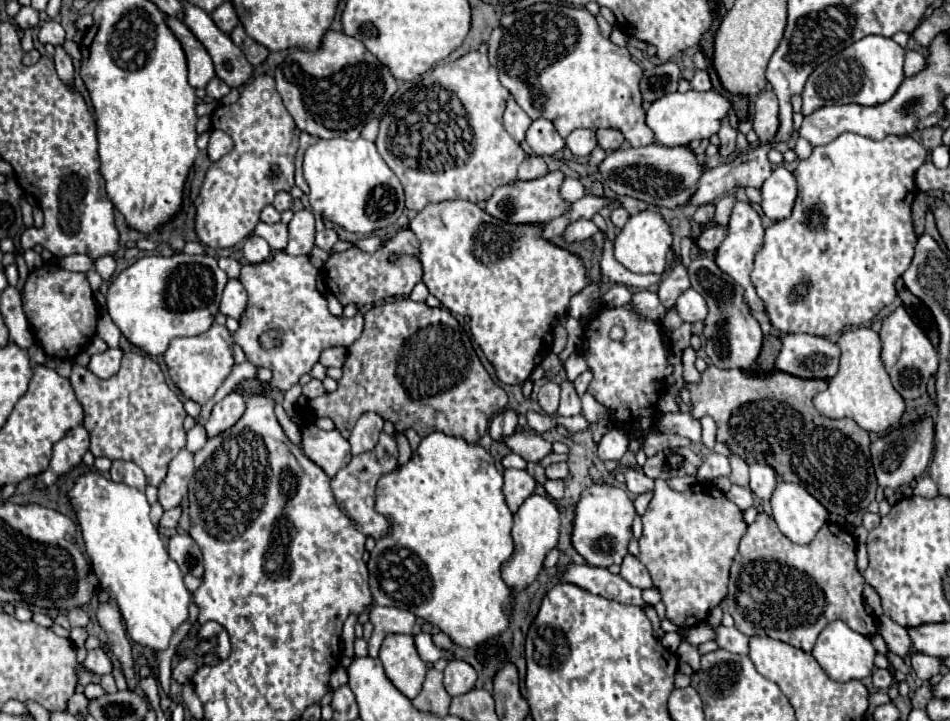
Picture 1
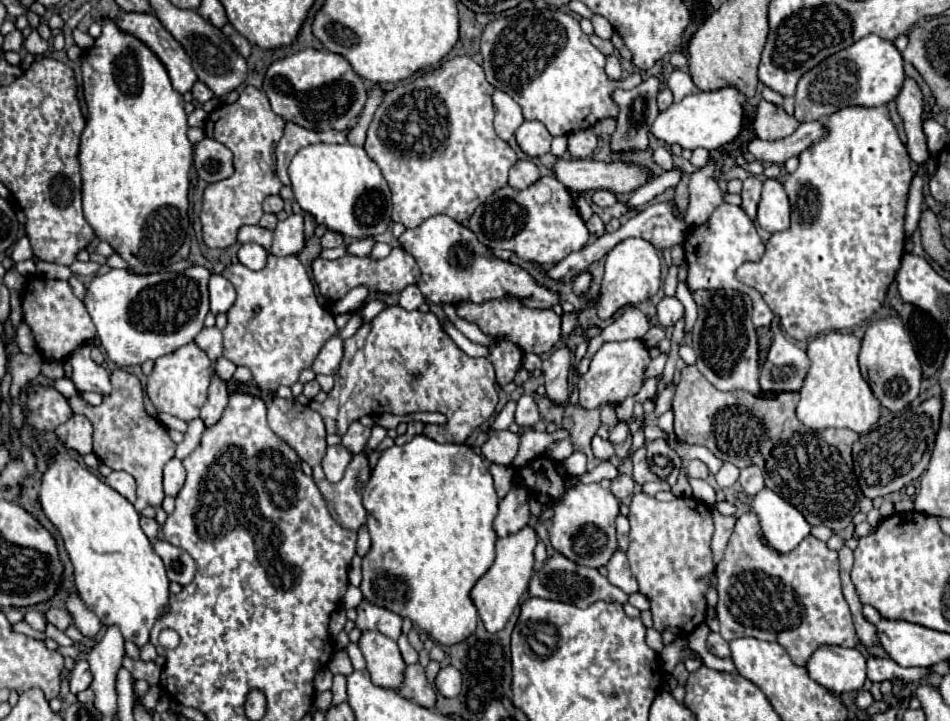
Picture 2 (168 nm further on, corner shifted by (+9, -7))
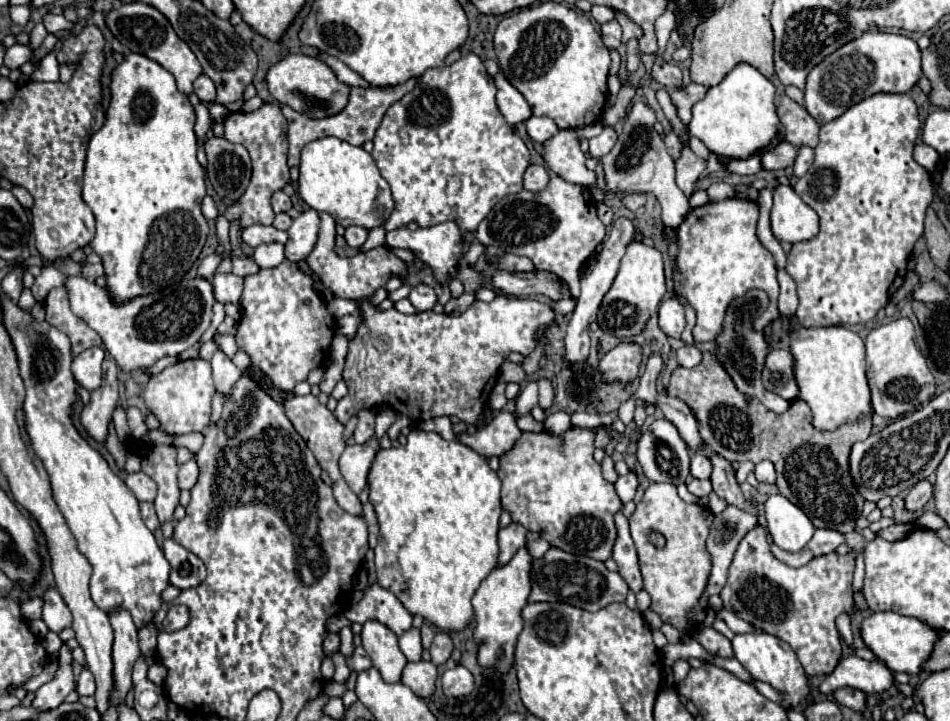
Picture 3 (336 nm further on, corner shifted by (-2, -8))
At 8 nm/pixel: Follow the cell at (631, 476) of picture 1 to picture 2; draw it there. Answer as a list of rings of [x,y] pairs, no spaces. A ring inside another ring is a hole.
[[[618,475],[618,477],[612,481],[612,487],[610,487],[610,491],[614,493],[614,497],[616,497],[618,501],[630,497],[630,495],[634,493],[634,489],[636,489],[636,485],[634,485],[632,477],[628,477],[628,475]]]

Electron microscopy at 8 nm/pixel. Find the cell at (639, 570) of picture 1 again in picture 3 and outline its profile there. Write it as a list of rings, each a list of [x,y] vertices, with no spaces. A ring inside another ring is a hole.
[[[623,514],[615,516],[615,526],[617,526],[617,542],[613,546],[613,560],[619,566],[619,574],[627,582],[627,586],[637,594],[643,590],[643,578],[639,572],[637,564],[637,552],[629,534],[629,520]]]

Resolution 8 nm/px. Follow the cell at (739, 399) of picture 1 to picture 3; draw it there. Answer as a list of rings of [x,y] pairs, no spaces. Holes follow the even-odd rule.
[[[705,352],[703,362],[691,370],[681,368],[681,366],[675,368],[671,374],[671,384],[669,384],[667,392],[671,396],[677,396],[687,402],[687,406],[691,408],[691,412],[697,418],[701,440],[719,456],[723,456],[731,462],[751,460],[753,464],[759,464],[759,460],[771,460],[777,470],[779,492],[787,500],[791,500],[795,506],[799,506],[807,514],[807,518],[813,522],[815,528],[831,528],[831,530],[837,530],[843,534],[855,530],[855,520],[861,516],[865,498],[861,498],[857,494],[857,488],[853,486],[853,478],[849,474],[849,450],[855,442],[865,440],[871,434],[871,418],[869,416],[865,416],[863,422],[845,424],[833,432],[819,432],[811,426],[809,406],[799,398],[791,402],[791,408],[785,414],[773,414],[757,398],[741,394],[711,352]]]

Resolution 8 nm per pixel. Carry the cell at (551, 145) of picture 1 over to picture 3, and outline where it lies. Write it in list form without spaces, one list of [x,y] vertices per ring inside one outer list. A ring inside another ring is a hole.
[[[531,116],[527,122],[527,134],[531,136],[531,140],[545,144],[549,138],[553,138],[553,134],[559,132],[557,124],[551,118],[539,118],[539,116]]]

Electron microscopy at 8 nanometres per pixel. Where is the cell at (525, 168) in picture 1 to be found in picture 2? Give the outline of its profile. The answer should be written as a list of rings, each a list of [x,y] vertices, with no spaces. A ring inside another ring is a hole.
[[[522,159],[518,161],[512,169],[510,169],[510,179],[508,179],[508,185],[514,187],[514,189],[526,189],[530,187],[534,181],[538,181],[540,173],[538,173],[538,167],[534,161],[530,159]]]

